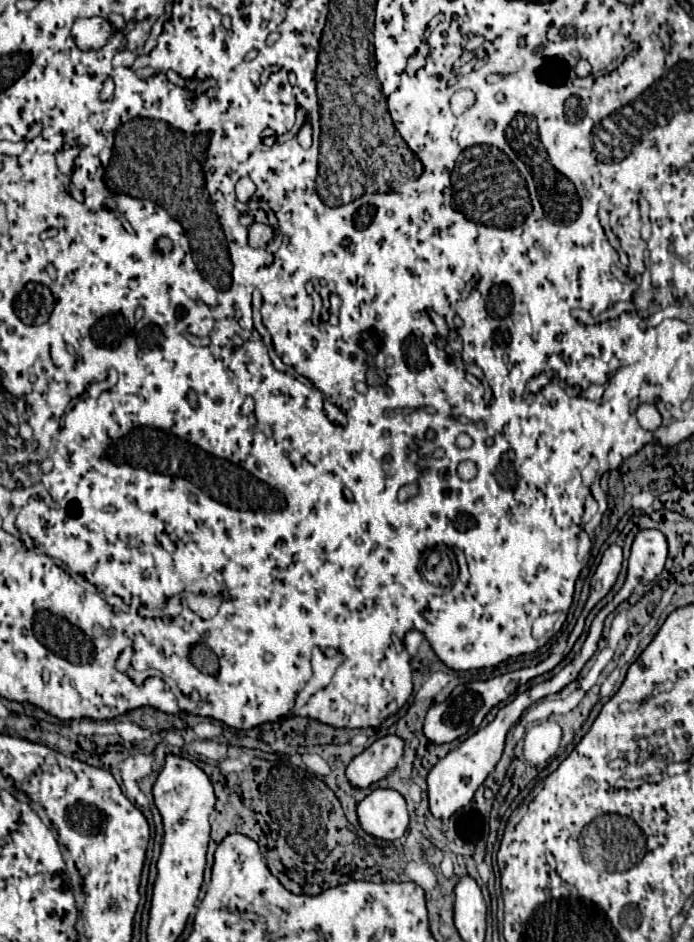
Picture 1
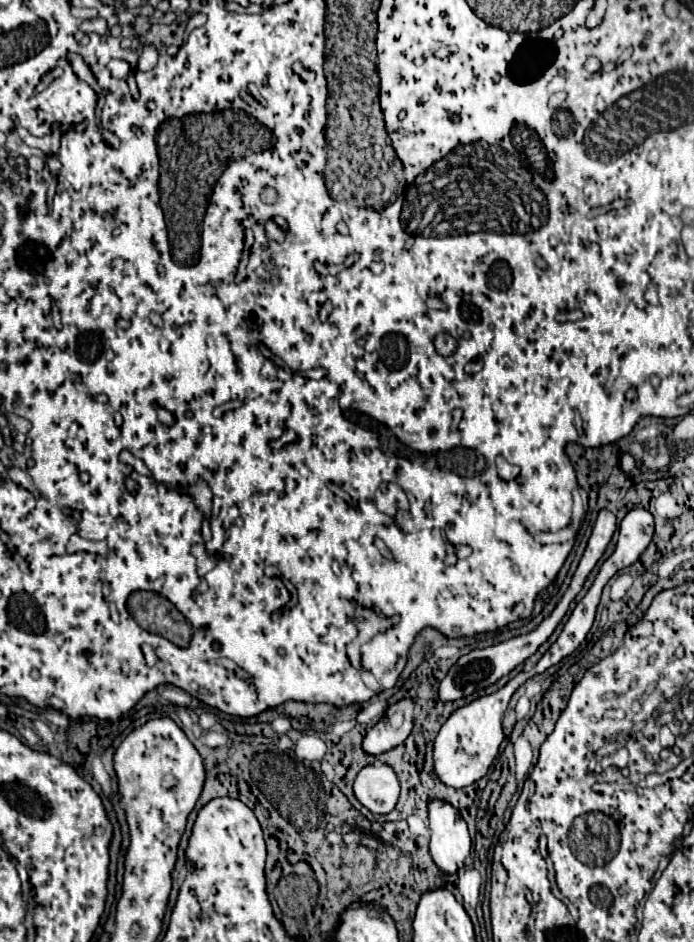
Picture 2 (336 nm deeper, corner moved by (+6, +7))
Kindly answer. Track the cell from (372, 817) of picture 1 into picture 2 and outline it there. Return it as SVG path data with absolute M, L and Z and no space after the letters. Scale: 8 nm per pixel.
M367 765L353 785L357 801L375 815L387 815L399 799L399 781L389 765Z

